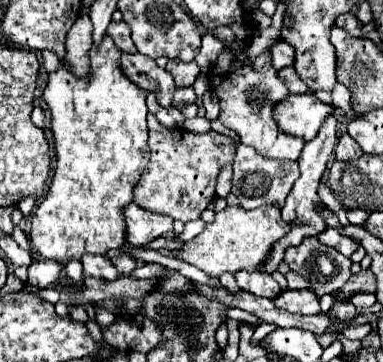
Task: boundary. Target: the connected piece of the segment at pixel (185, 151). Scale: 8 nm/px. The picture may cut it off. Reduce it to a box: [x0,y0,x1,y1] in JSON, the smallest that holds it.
[135,113,235,223]

